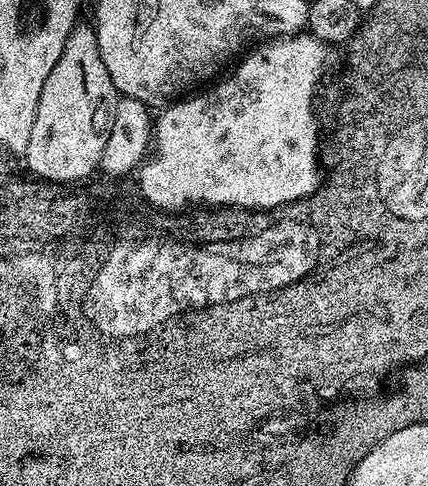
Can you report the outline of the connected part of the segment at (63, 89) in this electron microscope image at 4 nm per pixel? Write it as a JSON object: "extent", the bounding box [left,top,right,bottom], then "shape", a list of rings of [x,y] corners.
{"extent":[24,25,118,179],"shape":[[[78,25],[69,34],[59,64],[51,68],[43,92],[39,92],[39,108],[35,112],[35,124],[31,124],[24,165],[33,164],[38,176],[48,179],[94,176],[101,164],[107,136],[111,136],[118,97],[97,47],[94,27]]]}

